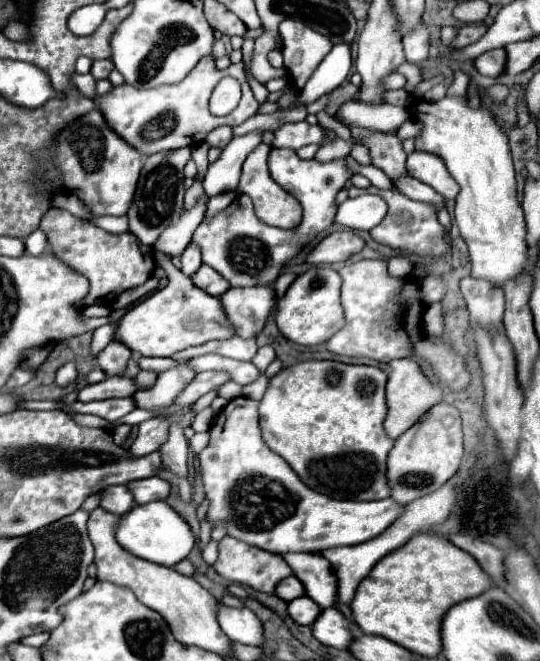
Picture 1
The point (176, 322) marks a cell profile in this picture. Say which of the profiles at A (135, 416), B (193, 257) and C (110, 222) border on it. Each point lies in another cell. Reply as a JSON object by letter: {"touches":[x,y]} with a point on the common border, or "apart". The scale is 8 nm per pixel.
{"A":"apart","B":{"touches":[184,273]},"C":"apart"}

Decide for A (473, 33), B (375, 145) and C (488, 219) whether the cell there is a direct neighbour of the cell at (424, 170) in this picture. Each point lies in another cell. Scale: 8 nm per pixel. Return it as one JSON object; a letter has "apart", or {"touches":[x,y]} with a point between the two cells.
{"A":"apart","B":{"touches":[405,164]},"C":{"touches":[445,167]}}

